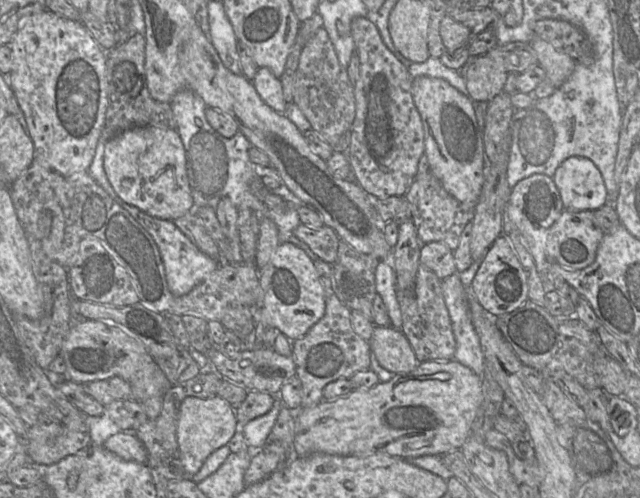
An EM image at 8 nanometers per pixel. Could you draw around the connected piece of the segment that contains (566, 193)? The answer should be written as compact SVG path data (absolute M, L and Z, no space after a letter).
M572 156L556 169L552 179L565 209L597 210L607 200L607 189L597 166L588 158Z

